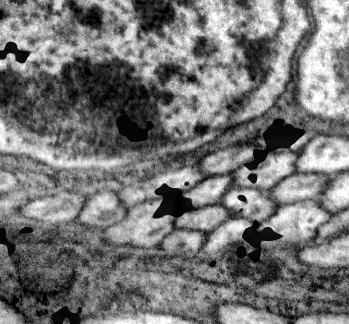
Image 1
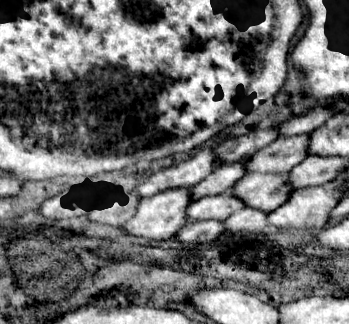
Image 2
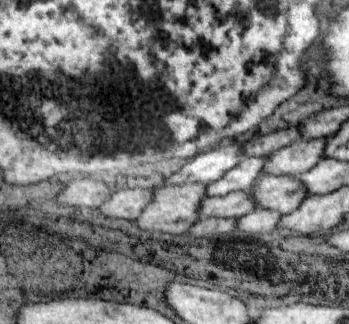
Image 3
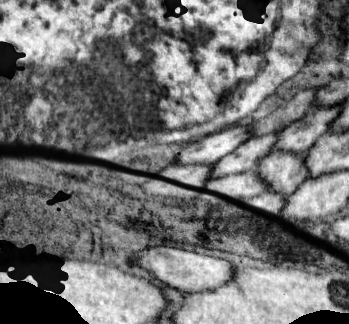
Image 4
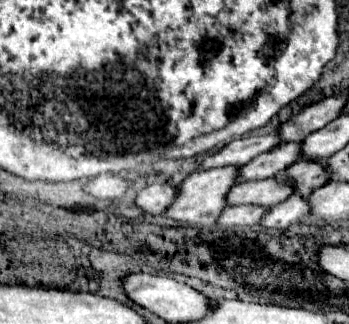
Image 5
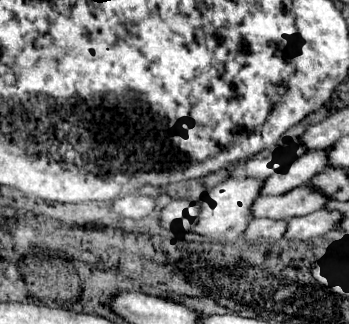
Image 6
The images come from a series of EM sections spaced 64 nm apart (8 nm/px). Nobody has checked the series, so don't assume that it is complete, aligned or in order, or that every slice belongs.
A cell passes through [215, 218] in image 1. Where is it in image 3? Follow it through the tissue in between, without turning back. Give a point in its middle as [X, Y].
[237, 204]

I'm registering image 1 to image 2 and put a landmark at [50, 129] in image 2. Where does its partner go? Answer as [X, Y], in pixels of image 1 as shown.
[54, 124]

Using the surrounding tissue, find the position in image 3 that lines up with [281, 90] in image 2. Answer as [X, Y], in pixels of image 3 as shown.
[287, 98]

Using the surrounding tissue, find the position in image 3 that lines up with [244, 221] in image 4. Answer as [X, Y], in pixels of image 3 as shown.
[247, 255]

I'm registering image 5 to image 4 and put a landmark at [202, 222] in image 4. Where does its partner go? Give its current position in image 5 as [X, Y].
[206, 254]

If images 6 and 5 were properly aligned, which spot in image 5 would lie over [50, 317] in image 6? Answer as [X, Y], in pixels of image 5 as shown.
[39, 295]

